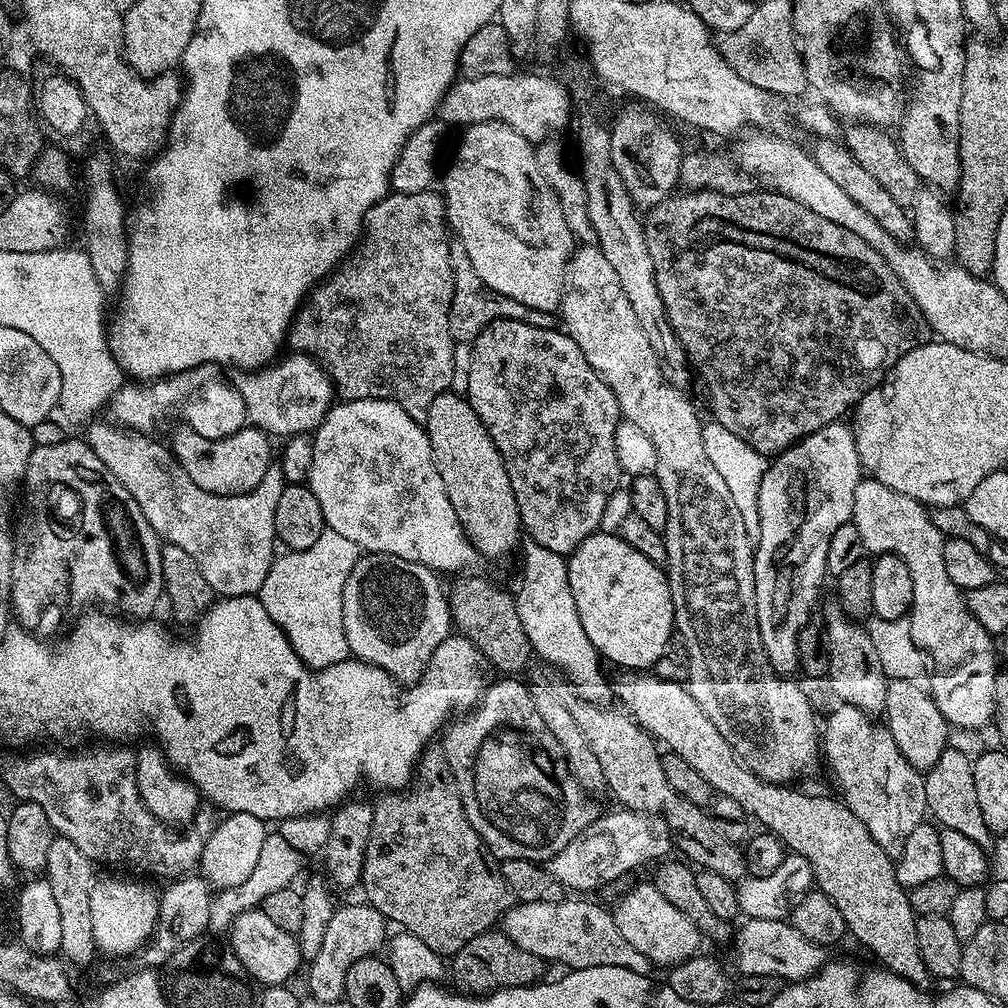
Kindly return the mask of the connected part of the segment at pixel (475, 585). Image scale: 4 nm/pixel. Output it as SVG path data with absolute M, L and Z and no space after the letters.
M460 574L446 588L448 609L452 615L455 631L475 646L488 660L493 669L500 674L520 674L528 664L528 656L533 655L532 643L522 630L522 622L518 622L518 610L513 593L503 592L496 585L480 576Z

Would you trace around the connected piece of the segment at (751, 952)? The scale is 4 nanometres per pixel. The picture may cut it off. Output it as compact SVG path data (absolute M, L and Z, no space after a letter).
M749 920L743 921L741 928L734 932L734 945L736 944L736 968L741 977L746 976L777 976L782 982L799 982L810 976L815 976L826 963L826 949L821 944L810 942L810 938L798 934L788 920Z

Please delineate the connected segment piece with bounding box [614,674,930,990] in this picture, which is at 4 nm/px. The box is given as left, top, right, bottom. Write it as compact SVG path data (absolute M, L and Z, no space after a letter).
M624 674L620 681L615 681L614 696L621 700L623 711L627 712L641 728L645 728L649 736L655 738L668 752L676 752L678 758L684 759L689 766L694 766L694 770L698 770L698 774L702 774L702 778L706 778L706 782L710 782L713 793L725 796L726 798L734 798L734 802L738 802L738 806L742 806L745 817L754 819L760 823L761 829L774 833L783 842L785 849L789 853L806 858L812 867L812 879L815 887L822 893L826 894L826 898L830 898L830 902L834 902L834 906L838 906L838 910L842 914L842 918L846 922L850 936L853 936L862 947L868 952L873 952L877 956L879 963L887 968L889 972L898 974L902 978L906 978L906 982L910 982L916 988L924 990L929 986L930 977L926 970L926 962L922 962L922 954L918 950L918 930L916 929L917 915L912 909L912 903L908 901L908 892L898 882L896 877L896 865L893 857L886 854L886 850L882 850L882 846L878 846L878 842L874 842L874 838L870 838L870 830L866 830L866 826L862 826L862 822L858 822L858 818L854 818L854 814L844 804L843 799L832 796L807 796L804 792L799 792L796 786L785 786L783 784L771 784L762 778L758 778L750 771L750 769L742 763L738 758L738 754L734 754L734 750L730 746L730 742L726 742L726 738L722 738L722 733L718 731L718 726L714 726L714 722L710 722L710 718L706 718L706 714L702 711L702 706L698 706L698 702L694 702L694 698L688 693L684 684L675 684L674 682L666 682L659 680L655 674Z

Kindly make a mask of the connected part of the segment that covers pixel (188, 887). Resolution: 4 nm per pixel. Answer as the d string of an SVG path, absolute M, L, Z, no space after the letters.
M185 874L173 879L168 889L159 893L160 909L152 935L139 953L139 962L145 969L157 969L168 963L168 959L186 944L199 941L200 935L208 932L210 902L214 892L200 874Z

